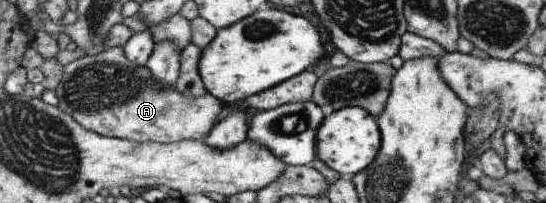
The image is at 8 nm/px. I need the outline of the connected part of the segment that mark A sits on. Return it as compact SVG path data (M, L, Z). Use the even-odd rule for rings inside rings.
M115 47L99 54L85 55L71 61L66 65L61 84L55 92L59 99L58 107L63 112L68 112L69 116L74 116L81 126L106 137L115 137L141 144L207 140L213 128L221 122L217 116L225 108L222 106L223 102L210 92L207 92L205 96L199 96L199 98L185 96L179 92L177 85L169 86L165 90L163 84L159 84L155 80L149 66L137 66L135 62L129 60L124 48Z

